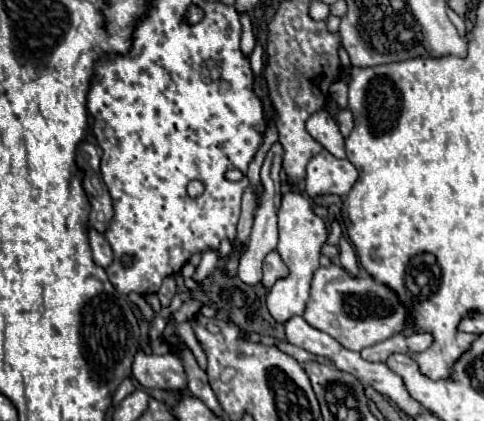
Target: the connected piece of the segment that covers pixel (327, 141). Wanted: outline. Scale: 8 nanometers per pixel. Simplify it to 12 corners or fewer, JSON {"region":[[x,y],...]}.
{"region":[[325,108],[309,116],[307,132],[333,156],[345,158],[345,140]]}

